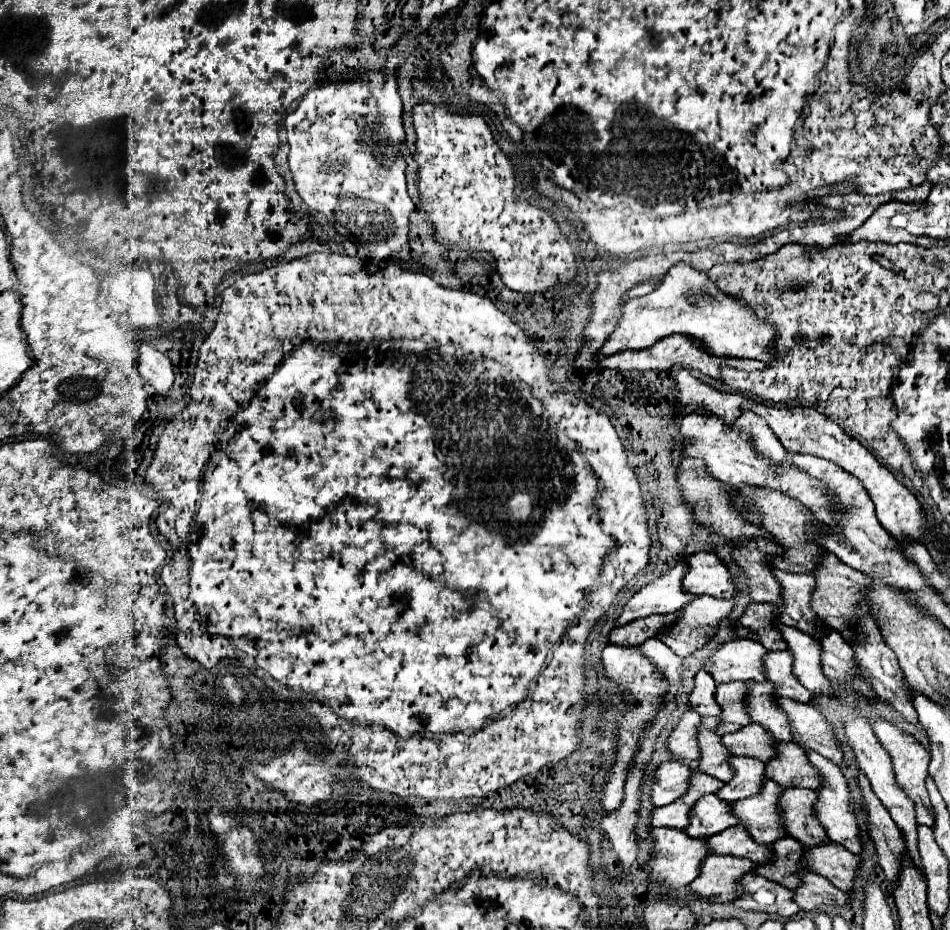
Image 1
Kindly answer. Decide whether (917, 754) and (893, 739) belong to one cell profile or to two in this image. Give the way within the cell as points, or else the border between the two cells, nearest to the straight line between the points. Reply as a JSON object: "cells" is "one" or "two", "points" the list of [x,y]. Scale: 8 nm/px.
{"cells":"one","points":[[904,750]]}

